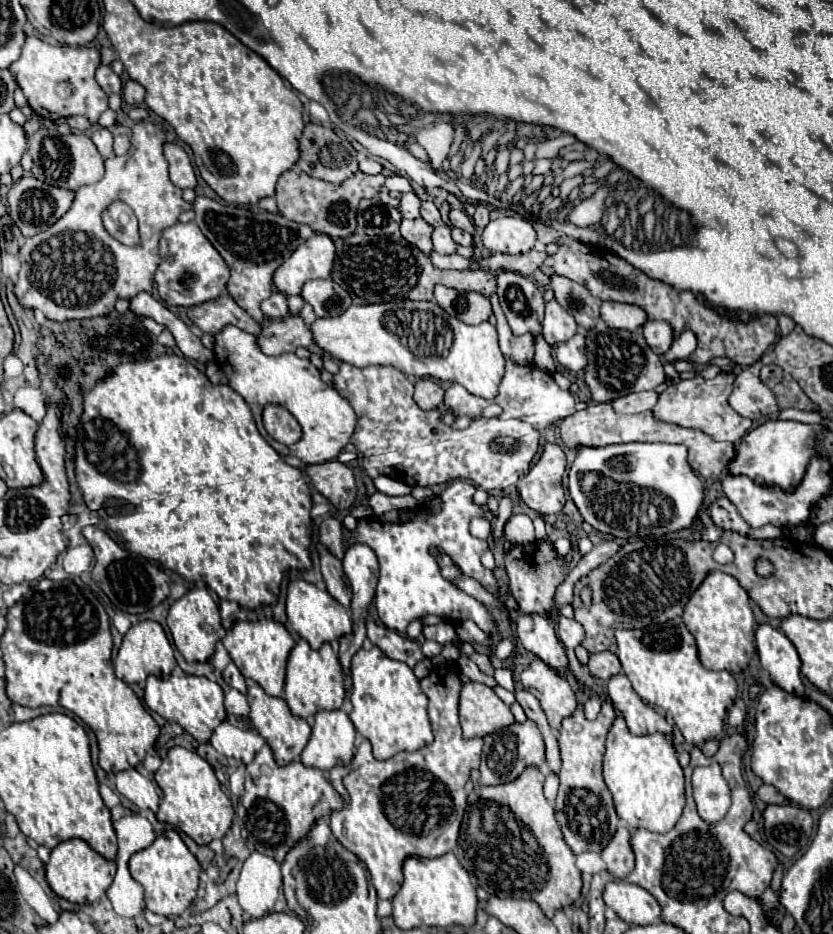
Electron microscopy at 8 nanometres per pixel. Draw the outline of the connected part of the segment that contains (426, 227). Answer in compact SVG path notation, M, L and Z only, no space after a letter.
M416 218L416 220L404 220L400 226L400 232L404 236L404 240L408 240L410 244L414 244L416 248L420 248L424 254L432 254L432 242L430 242L430 234L434 230L430 230L430 224L424 218Z

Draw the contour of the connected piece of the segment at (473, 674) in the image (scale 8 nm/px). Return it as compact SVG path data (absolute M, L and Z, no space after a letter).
M462 656L462 658L458 660L458 664L460 664L462 674L464 674L464 676L468 676L470 680L474 680L474 682L486 682L490 688L494 688L494 686L496 686L496 680L494 680L492 676L484 674L484 672L480 672L480 668L478 668L478 666L468 658L468 656Z

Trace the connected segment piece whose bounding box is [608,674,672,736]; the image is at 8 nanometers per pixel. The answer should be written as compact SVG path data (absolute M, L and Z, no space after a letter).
M616 674L608 682L608 696L614 704L614 708L624 716L628 728L632 734L654 734L664 732L672 734L670 724L660 716L654 708L646 706L638 694L632 690L630 680L624 674Z

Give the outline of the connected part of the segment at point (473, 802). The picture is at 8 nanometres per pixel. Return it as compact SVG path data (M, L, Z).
M526 768L516 782L502 786L478 786L468 796L468 808L460 826L456 856L468 870L474 884L496 898L530 898L536 900L552 918L556 910L572 906L580 898L582 874L576 868L576 856L566 846L554 816L554 806L544 796L544 774L538 768Z

